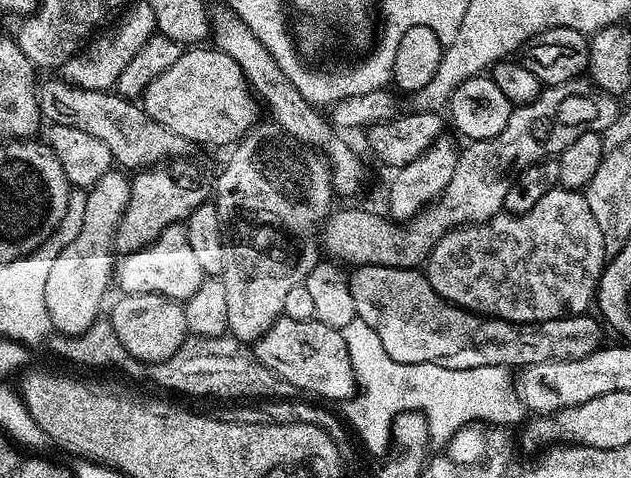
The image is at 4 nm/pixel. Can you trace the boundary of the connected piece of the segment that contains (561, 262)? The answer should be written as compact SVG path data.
M556 188L545 192L524 214L500 212L477 226L450 230L431 249L425 263L429 284L446 302L480 316L504 318L506 322L544 322L587 314L597 298L599 278L608 261L604 237L587 203L586 193Z

